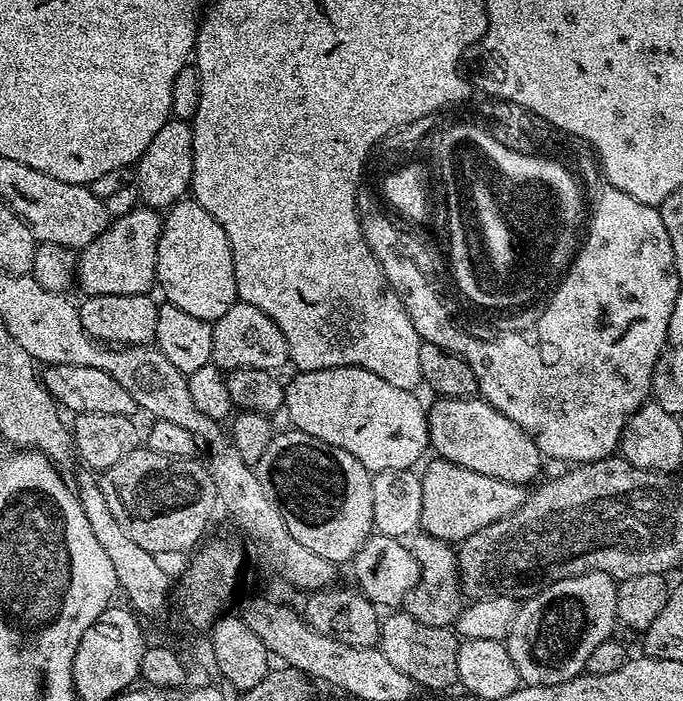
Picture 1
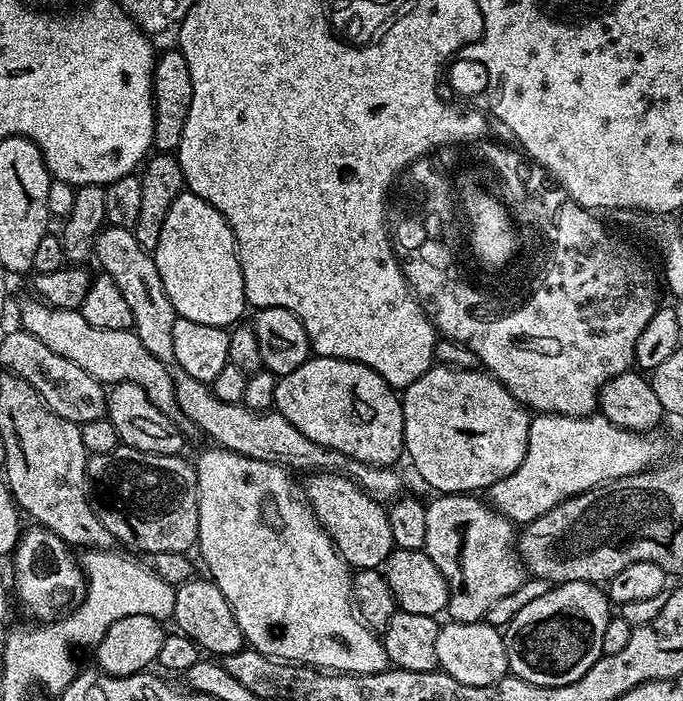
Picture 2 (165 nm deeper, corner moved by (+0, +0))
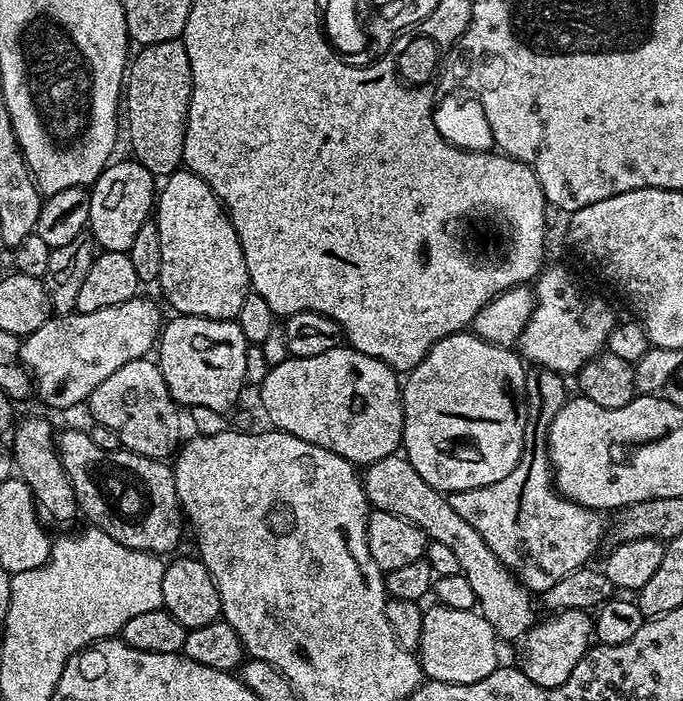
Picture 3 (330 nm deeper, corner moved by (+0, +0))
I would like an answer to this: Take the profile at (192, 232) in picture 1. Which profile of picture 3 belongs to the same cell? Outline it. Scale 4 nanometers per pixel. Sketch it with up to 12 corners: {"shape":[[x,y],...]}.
{"shape":[[198,174],[159,185],[158,288],[173,313],[235,320],[246,258]]}

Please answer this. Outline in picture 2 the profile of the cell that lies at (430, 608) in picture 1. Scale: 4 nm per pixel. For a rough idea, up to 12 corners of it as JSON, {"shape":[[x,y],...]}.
{"shape":[[476,494],[426,504],[447,615],[483,621],[526,579],[511,520]]}

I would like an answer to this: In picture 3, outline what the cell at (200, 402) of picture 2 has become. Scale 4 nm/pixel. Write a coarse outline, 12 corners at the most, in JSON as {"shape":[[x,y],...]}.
{"shape":[[407,458],[362,472],[369,505],[458,557],[501,641],[538,620],[533,593]]}

